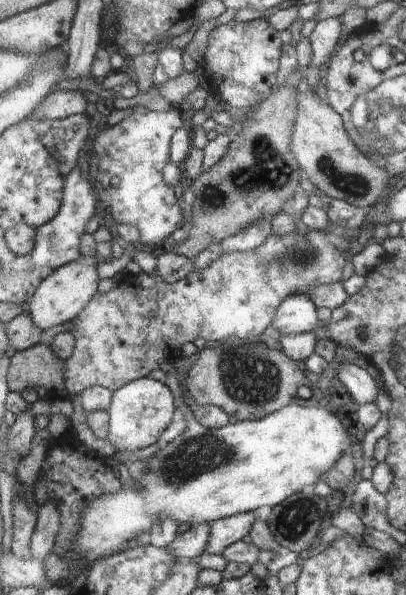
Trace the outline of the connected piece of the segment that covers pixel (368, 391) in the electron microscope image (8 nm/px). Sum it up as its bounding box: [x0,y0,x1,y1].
[337,363,378,404]

